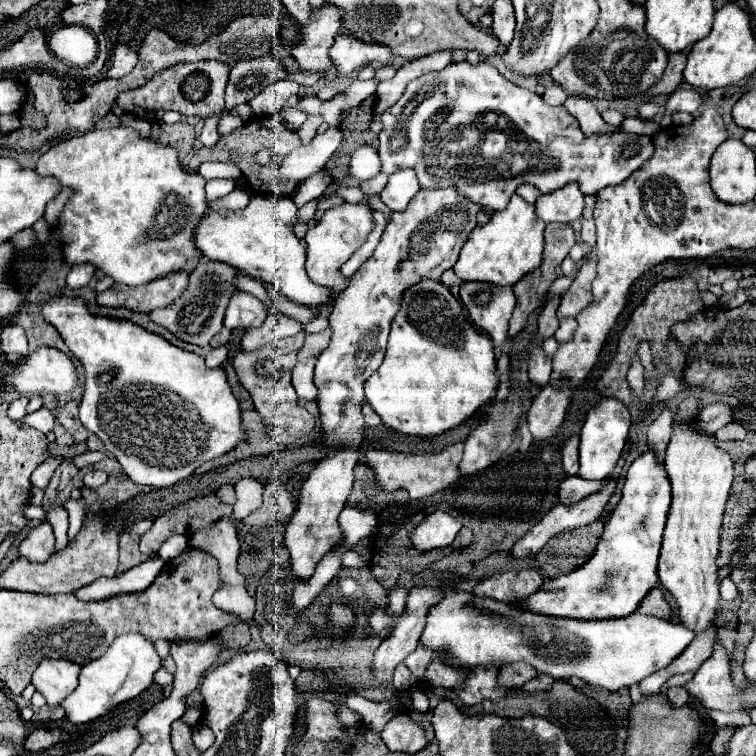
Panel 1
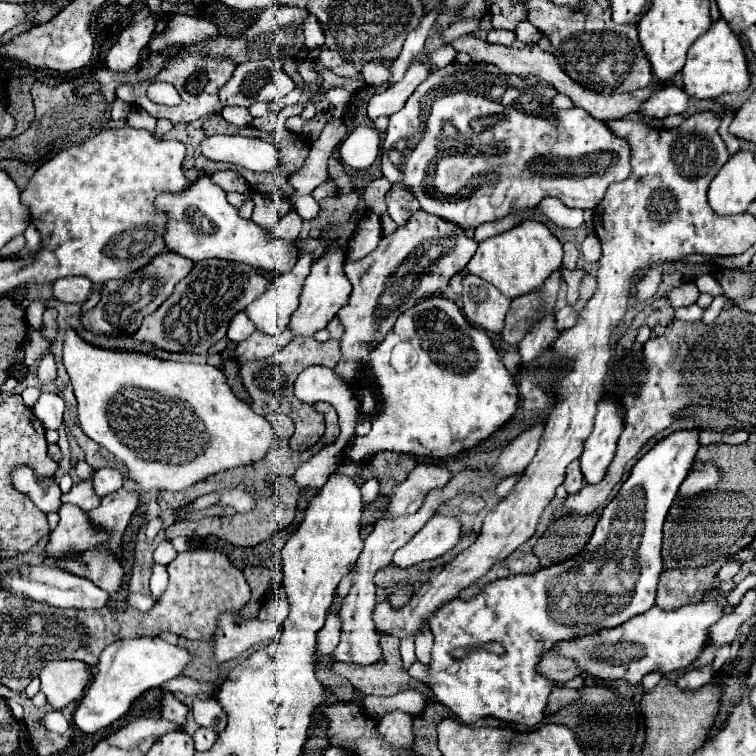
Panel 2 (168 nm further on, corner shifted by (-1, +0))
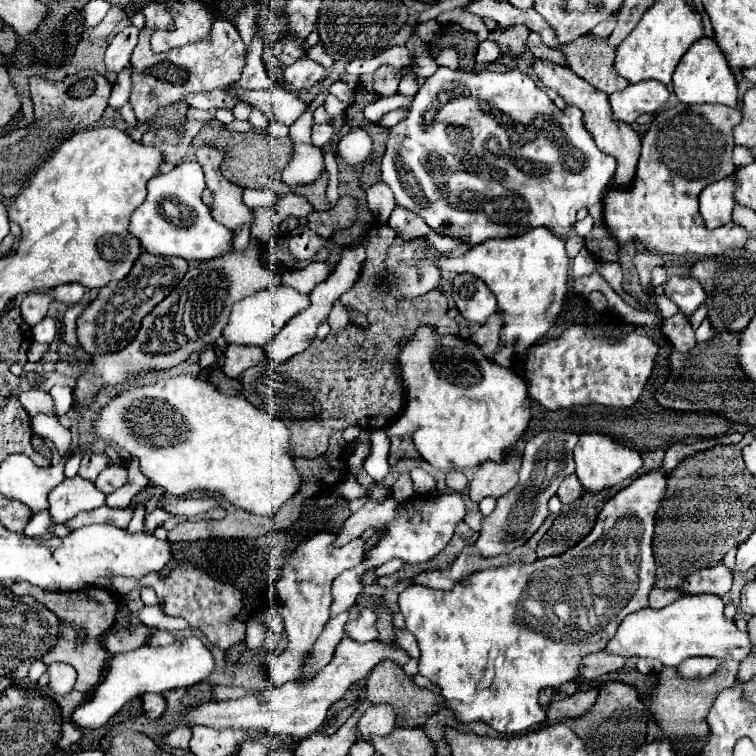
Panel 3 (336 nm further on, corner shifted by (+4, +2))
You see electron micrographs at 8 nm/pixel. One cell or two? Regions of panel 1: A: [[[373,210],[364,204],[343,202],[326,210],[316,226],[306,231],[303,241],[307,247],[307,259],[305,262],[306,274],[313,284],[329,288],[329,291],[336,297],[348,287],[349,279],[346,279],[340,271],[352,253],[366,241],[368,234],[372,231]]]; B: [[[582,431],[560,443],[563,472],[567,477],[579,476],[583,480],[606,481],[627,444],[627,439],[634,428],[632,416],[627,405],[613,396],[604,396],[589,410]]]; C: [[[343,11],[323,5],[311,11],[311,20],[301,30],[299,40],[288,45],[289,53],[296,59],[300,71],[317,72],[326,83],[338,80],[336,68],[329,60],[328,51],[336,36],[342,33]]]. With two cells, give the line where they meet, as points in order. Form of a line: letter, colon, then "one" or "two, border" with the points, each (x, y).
A: one
B: two, border (579, 436), (578, 456), (578, 475)
C: one

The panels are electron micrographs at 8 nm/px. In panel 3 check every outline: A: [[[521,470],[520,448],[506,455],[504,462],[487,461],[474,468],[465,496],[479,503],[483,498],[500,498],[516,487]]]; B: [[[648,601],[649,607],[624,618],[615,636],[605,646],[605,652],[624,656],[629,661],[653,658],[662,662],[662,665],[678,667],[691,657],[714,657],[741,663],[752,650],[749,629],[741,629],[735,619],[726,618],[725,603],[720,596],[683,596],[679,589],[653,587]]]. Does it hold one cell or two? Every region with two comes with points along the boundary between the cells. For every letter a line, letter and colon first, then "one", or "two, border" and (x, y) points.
A: one
B: two, border (682, 596), (663, 607), (648, 607)

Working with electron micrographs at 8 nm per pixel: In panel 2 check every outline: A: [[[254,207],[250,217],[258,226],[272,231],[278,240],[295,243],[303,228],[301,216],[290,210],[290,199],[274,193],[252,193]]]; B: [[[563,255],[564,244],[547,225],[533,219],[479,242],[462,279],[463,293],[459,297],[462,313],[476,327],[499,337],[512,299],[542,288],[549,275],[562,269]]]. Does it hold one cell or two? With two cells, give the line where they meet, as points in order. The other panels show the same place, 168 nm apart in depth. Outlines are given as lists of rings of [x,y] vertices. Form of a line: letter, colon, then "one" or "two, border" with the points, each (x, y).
A: two, border (290, 211), (276, 222), (272, 230)
B: two, border (465, 273), (468, 272), (489, 281), (511, 299)

